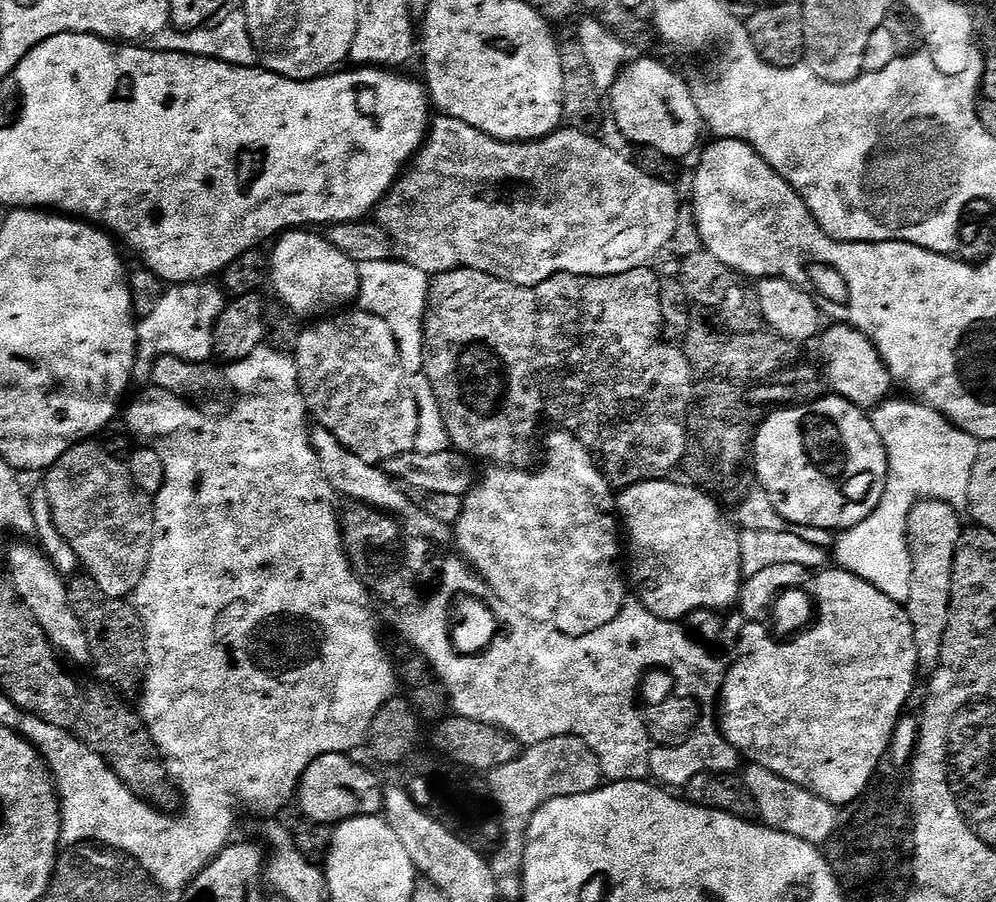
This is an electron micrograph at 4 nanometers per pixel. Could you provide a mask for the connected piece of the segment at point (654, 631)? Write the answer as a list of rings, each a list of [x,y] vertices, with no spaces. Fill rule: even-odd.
[[[456,560],[450,561],[445,568],[443,565],[440,589],[438,584],[426,602],[401,615],[404,617],[400,620],[401,638],[414,651],[421,652],[428,659],[429,666],[436,671],[435,679],[442,685],[455,715],[503,728],[524,746],[546,742],[550,738],[577,736],[582,742],[586,742],[586,746],[590,746],[590,750],[594,750],[600,760],[603,779],[608,782],[648,780],[651,776],[648,771],[652,771],[651,779],[657,785],[683,788],[686,782],[690,782],[690,778],[694,778],[694,774],[732,774],[737,771],[735,768],[739,764],[739,768],[741,767],[740,753],[720,733],[718,704],[709,700],[714,690],[710,686],[716,684],[712,681],[705,681],[705,685],[699,689],[700,699],[705,702],[700,704],[700,720],[692,731],[691,738],[673,748],[653,747],[653,752],[648,756],[648,725],[642,712],[640,716],[636,709],[638,689],[649,670],[670,670],[675,677],[693,662],[692,653],[687,653],[689,646],[683,642],[689,637],[689,633],[681,623],[660,620],[643,602],[628,598],[625,599],[624,608],[618,618],[602,626],[602,630],[594,630],[594,634],[567,636],[550,626],[518,614],[518,610],[511,606],[506,606],[506,602],[495,596],[467,563]],[[463,596],[473,596],[476,599],[476,609],[472,616],[466,609],[460,608],[460,599]]]

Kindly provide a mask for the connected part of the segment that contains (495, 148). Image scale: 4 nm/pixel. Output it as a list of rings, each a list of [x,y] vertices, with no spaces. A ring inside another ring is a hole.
[[[440,114],[431,121],[428,135],[424,137],[424,144],[420,147],[420,151],[412,157],[408,167],[401,172],[400,179],[385,194],[384,201],[376,207],[374,220],[390,234],[399,259],[429,274],[449,272],[455,268],[473,268],[518,286],[541,284],[546,282],[546,278],[563,272],[579,276],[622,274],[626,270],[645,267],[652,262],[648,260],[654,259],[660,251],[664,252],[669,247],[682,205],[682,200],[676,197],[675,190],[671,188],[673,185],[669,181],[650,178],[642,174],[642,170],[638,170],[636,163],[629,157],[627,160],[624,154],[623,151],[610,147],[603,139],[587,136],[567,126],[551,132],[542,140],[509,142],[490,138],[482,134],[482,130],[474,130],[474,126],[466,122],[458,122],[458,118]]]

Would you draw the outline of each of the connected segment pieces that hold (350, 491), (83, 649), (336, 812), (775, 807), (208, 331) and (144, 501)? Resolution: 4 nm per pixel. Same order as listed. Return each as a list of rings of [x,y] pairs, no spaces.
[[[316,426],[311,429],[311,433],[312,448],[316,452],[318,462],[322,466],[324,476],[330,482],[333,493],[340,495],[341,492],[346,498],[345,501],[368,504],[380,512],[387,512],[399,518],[411,535],[420,536],[425,542],[444,540],[447,536],[449,539],[449,525],[434,518],[429,512],[425,512],[417,501],[415,504],[410,498],[412,496],[396,480],[389,477],[383,467],[362,462],[358,454],[346,451],[338,442],[338,438],[330,434],[330,430]]]
[[[20,542],[8,552],[7,575],[10,577],[18,598],[28,608],[28,613],[46,630],[46,638],[55,646],[57,653],[65,661],[73,660],[76,664],[91,665],[90,642],[86,642],[86,630],[82,630],[82,622],[78,622],[78,614],[74,614],[74,606],[70,606],[68,586],[65,577],[52,565],[52,561],[41,549],[36,549],[32,542]]]
[[[335,752],[322,754],[300,776],[298,804],[304,811],[303,819],[313,824],[335,826],[342,820],[353,820],[359,816],[380,816],[384,806],[384,788],[380,780],[368,768],[363,768],[351,755]]]
[[[751,764],[747,765],[745,770],[744,776],[742,775],[742,783],[756,801],[759,819],[767,827],[817,846],[827,843],[836,828],[838,819],[838,810],[835,805],[826,802],[825,799],[818,798],[796,783],[781,778],[773,771],[766,770],[765,767]]]
[[[216,282],[177,284],[163,293],[161,302],[149,317],[139,321],[136,330],[135,379],[147,381],[152,375],[152,366],[163,356],[177,356],[202,364],[213,359],[214,326],[222,314],[226,295]]]
[[[81,442],[66,450],[44,478],[53,529],[70,542],[79,567],[98,582],[102,594],[128,600],[146,574],[156,541],[153,497],[134,486],[127,463],[111,456],[100,442]]]

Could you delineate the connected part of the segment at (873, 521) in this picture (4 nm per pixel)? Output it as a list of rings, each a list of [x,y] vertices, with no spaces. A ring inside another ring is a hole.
[[[889,398],[883,404],[871,409],[870,415],[874,430],[878,430],[878,438],[882,438],[882,446],[886,446],[888,455],[888,477],[884,487],[882,502],[858,526],[848,528],[839,533],[834,540],[834,560],[847,572],[858,574],[870,586],[882,590],[886,598],[907,605],[910,598],[910,578],[912,577],[912,548],[908,538],[908,519],[917,504],[922,500],[941,500],[951,508],[964,510],[968,507],[970,494],[970,470],[974,470],[974,458],[978,458],[980,441],[966,434],[961,428],[955,428],[940,412],[912,398],[895,400]]]

